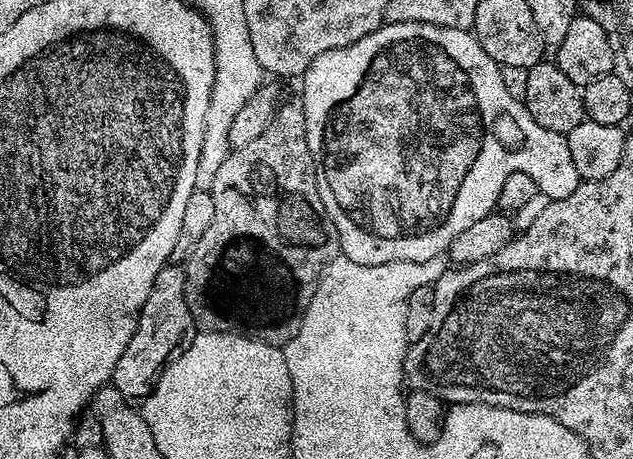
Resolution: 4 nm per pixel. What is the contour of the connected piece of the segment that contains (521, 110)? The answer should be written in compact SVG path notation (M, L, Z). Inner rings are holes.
M425 22L384 23L383 27L365 34L365 38L349 46L329 50L313 58L313 62L303 72L301 83L303 83L301 103L305 114L307 141L316 162L317 190L339 235L339 252L353 262L365 265L398 260L425 262L434 256L444 255L450 249L453 238L461 234L461 230L466 230L467 227L473 226L473 222L496 211L501 186L505 186L505 178L509 178L509 174L514 172L529 174L529 178L537 182L540 193L548 200L569 198L569 194L573 194L573 190L577 190L577 186L581 183L577 166L573 166L573 154L569 154L566 135L545 130L545 126L537 126L537 122L533 122L533 114L529 114L527 105L522 99L505 90L500 65L495 64L493 58L489 58L489 54L485 54L478 38L468 29L433 26Z

